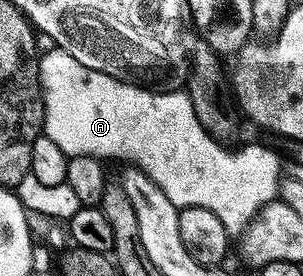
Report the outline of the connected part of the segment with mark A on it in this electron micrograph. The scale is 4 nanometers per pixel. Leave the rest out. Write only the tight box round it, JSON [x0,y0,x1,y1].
[38,47,283,235]

